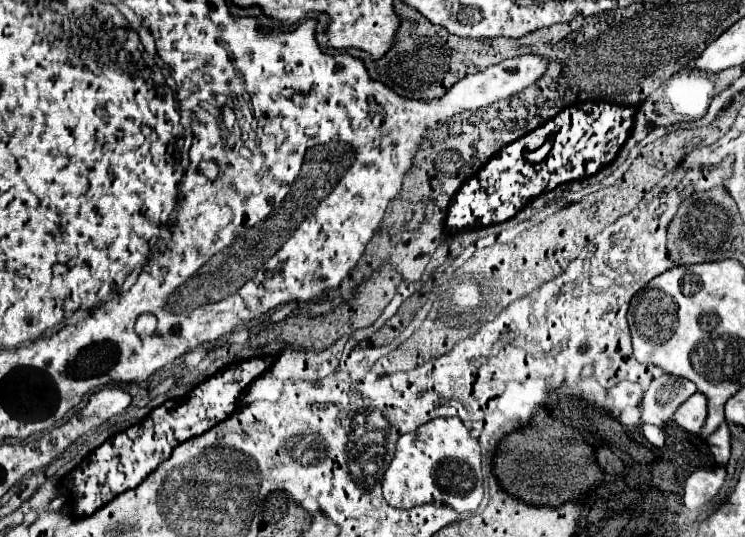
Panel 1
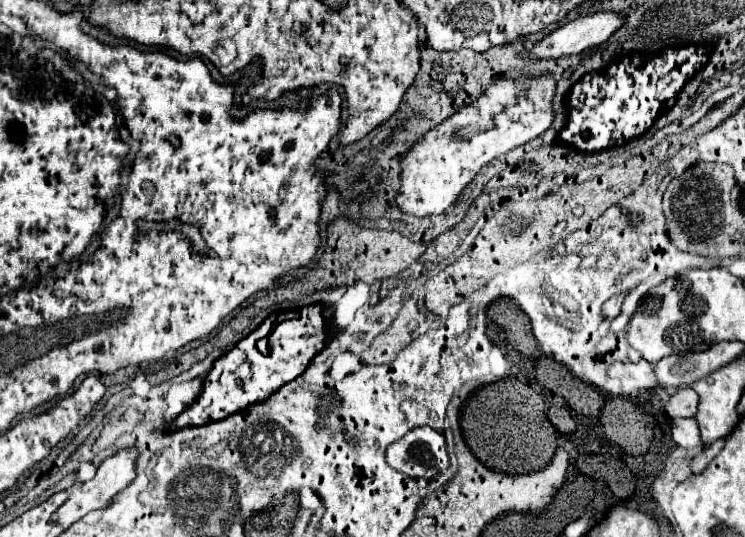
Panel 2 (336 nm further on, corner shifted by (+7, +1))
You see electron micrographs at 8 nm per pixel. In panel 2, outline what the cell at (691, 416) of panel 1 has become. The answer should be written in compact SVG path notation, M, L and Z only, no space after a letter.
M680 389L666 403L670 417L694 417L698 411L698 393L694 389Z

